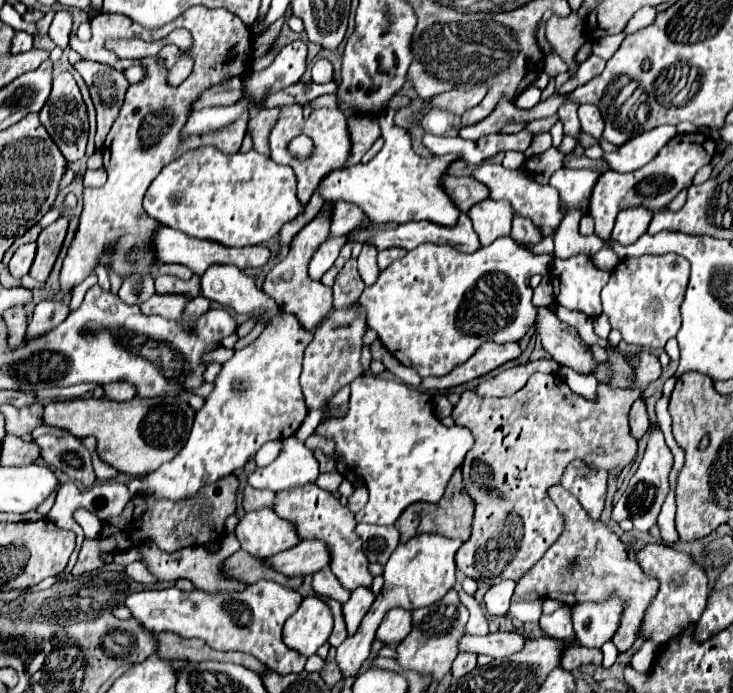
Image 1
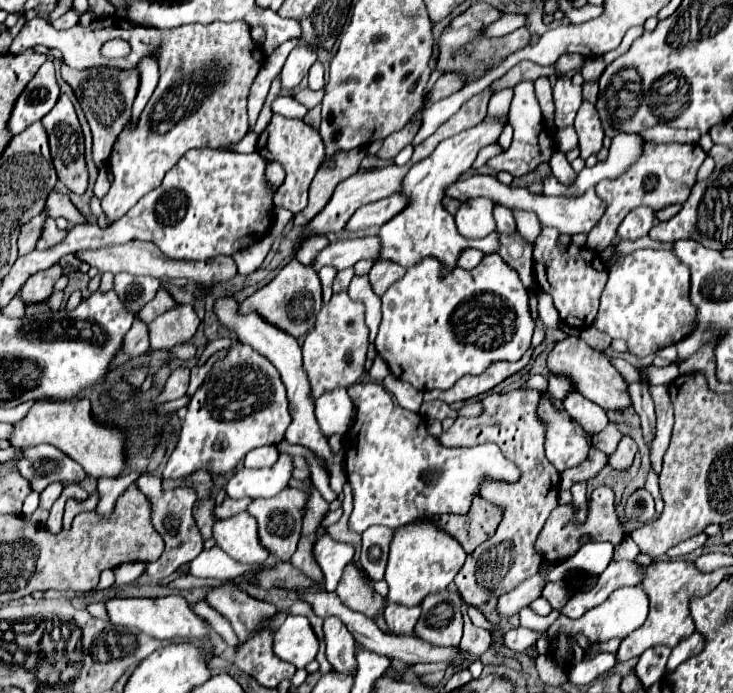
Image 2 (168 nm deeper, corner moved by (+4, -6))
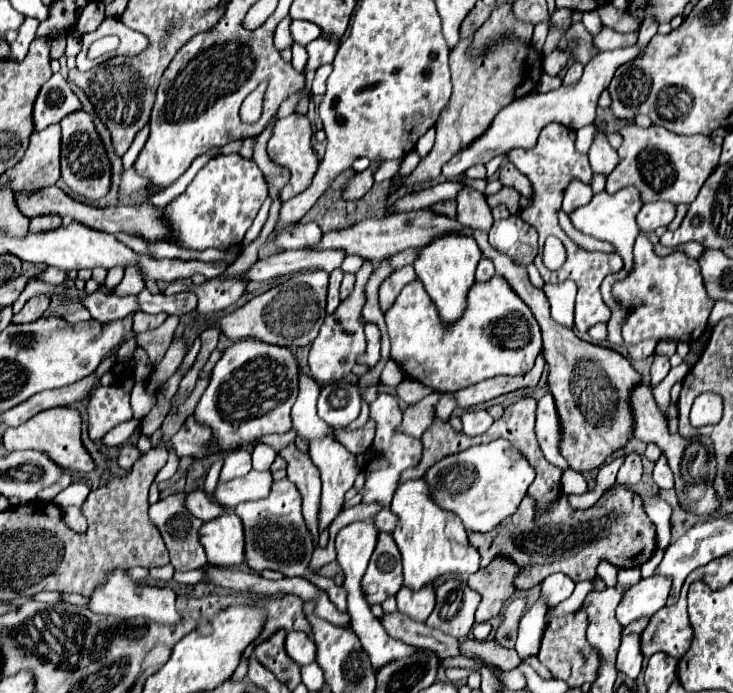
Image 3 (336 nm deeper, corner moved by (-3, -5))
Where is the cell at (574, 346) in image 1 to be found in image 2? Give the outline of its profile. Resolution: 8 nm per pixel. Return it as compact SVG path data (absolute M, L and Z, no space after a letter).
M566 337L564 341L560 341L548 355L548 369L556 375L566 375L568 379L572 379L578 393L582 393L592 403L600 405L604 411L624 413L632 405L628 385L618 373L618 369L612 365L612 361L604 353L588 347L580 337Z

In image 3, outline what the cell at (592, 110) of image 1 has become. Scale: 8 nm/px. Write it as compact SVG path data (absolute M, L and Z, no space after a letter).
M593 124L595 126L595 138L593 144L589 148L589 162L593 172L599 174L611 174L613 166L617 166L619 158L617 158L617 150L609 144L607 140L607 124Z

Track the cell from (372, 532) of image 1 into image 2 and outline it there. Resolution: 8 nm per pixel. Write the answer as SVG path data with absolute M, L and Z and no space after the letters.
M370 527L362 533L360 561L372 581L384 579L384 569L388 561L388 545L392 535L394 531L388 527Z

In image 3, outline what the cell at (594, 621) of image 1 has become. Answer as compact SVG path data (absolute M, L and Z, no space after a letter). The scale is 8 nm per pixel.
M665 576L643 578L631 586L617 606L617 622L625 628L639 618L651 618L659 612L669 596L671 580Z

